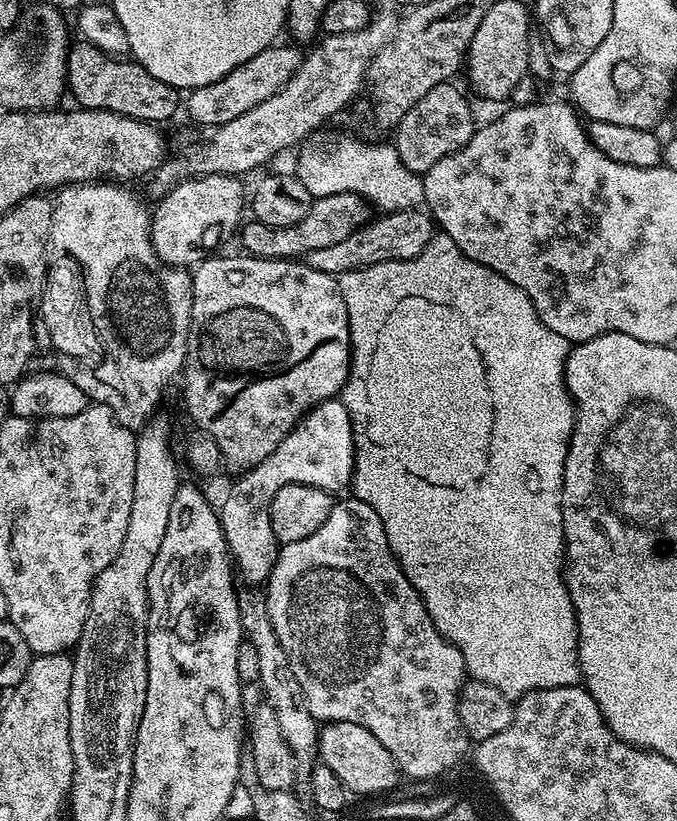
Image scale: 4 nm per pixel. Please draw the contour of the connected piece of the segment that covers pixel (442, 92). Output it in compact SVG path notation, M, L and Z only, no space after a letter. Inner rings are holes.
M449 82L434 86L434 90L422 94L410 110L401 118L400 123L394 129L394 145L399 158L407 169L423 174L434 166L434 162L442 162L450 154L454 154L476 132L478 120L472 117L472 108L468 100L455 88L455 83Z

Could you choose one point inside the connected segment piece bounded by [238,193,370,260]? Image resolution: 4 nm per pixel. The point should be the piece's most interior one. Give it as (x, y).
(330, 219)

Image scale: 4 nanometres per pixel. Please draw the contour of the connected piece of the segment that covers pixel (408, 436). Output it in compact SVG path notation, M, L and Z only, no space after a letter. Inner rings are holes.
M443 234L433 235L426 250L414 258L378 262L358 272L341 272L338 283L342 302L346 302L348 337L352 340L352 363L348 365L348 381L342 392L352 419L356 447L351 495L366 502L382 518L388 544L401 570L420 592L436 629L463 654L471 679L486 682L486 686L494 686L494 690L502 690L502 694L513 698L543 688L579 685L582 677L578 662L578 622L564 584L566 553L562 526L564 463L568 440L576 425L576 406L564 385L570 342L540 321L530 298L518 286L462 254L451 238Z

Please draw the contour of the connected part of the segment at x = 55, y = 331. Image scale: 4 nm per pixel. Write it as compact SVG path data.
M72 257L53 261L48 268L44 289L38 302L38 312L42 314L46 332L51 344L62 354L97 364L103 356L103 348L90 318L90 312L84 300L83 273Z

